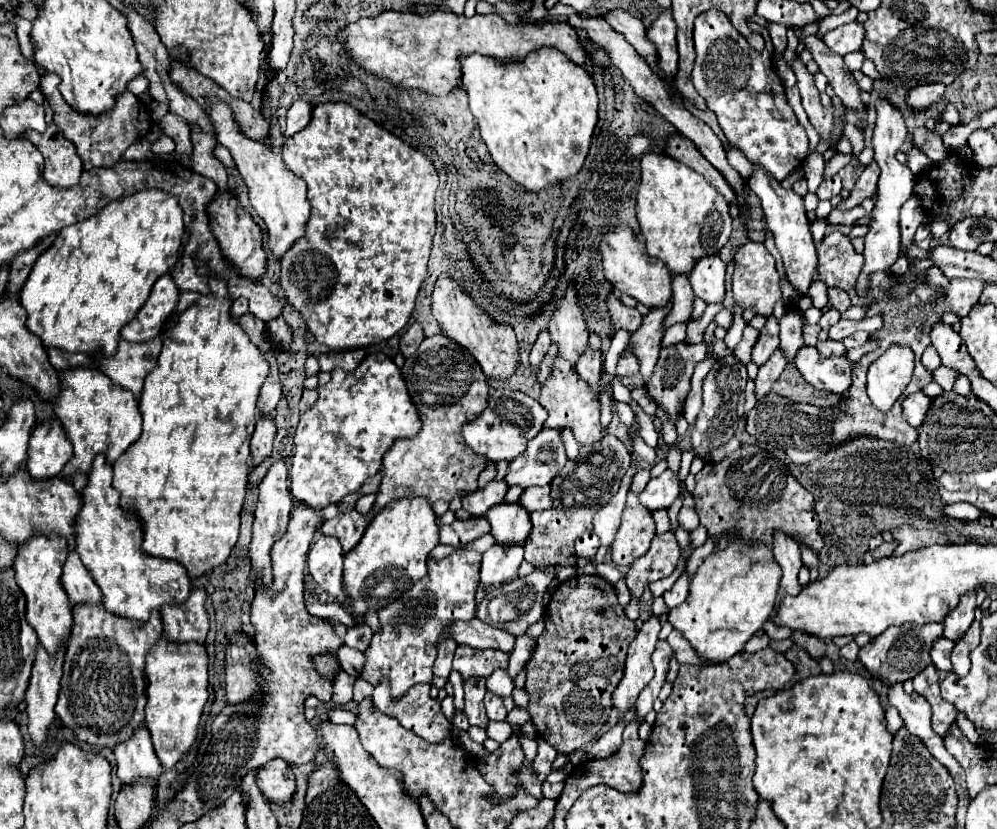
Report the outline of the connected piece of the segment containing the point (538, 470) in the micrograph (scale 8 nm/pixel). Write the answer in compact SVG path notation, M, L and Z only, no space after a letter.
M544 427L530 441L526 451L510 463L506 483L520 485L524 489L532 485L550 485L564 465L566 451L562 443L562 429Z

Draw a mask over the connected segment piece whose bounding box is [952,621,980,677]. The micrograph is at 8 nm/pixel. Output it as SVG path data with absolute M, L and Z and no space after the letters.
M974 621L974 625L970 625L970 629L966 631L966 637L962 637L962 641L954 643L952 649L952 669L956 675L964 677L970 669L970 651L978 645L980 641L980 621Z

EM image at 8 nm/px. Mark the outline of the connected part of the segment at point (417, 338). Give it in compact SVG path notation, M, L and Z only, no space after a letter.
M412 323L408 327L408 331L400 339L400 351L402 351L402 355L410 357L418 349L418 345L422 343L422 339L424 339L424 331L422 331L420 323Z

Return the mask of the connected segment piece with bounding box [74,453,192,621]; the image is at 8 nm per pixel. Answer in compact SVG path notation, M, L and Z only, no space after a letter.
M98 453L92 461L88 483L82 491L82 509L74 519L74 529L74 551L100 585L104 607L110 613L148 621L152 609L160 609L164 603L182 605L190 597L192 585L180 563L156 559L142 551L142 523L136 515L120 507L120 493L112 487L112 465L106 461L104 453Z

